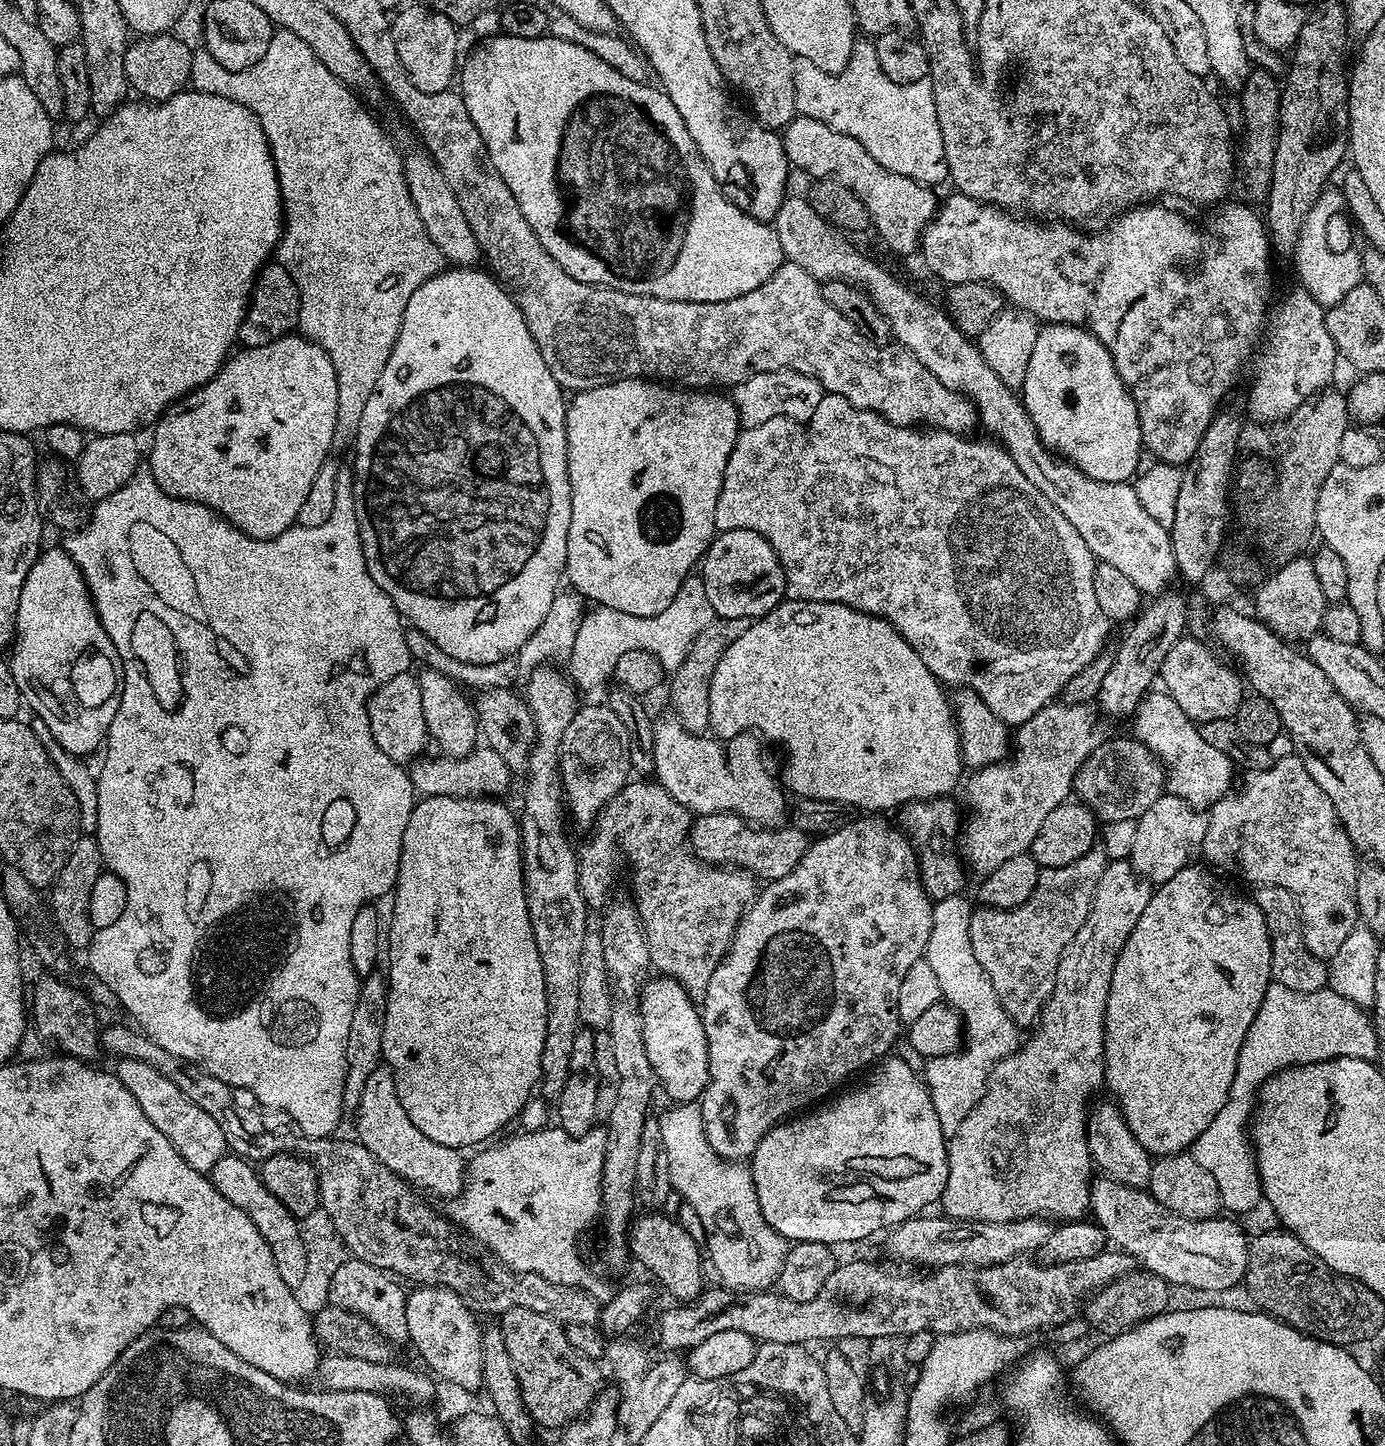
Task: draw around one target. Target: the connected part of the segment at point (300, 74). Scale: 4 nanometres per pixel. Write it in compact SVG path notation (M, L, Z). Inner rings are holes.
M273 31L266 54L254 66L237 72L226 70L207 50L197 51L192 58L190 84L197 92L218 94L246 106L260 120L272 151L274 179L280 184L282 231L274 256L294 278L294 286L298 286L299 331L320 344L330 362L334 362L338 378L339 443L355 445L366 398L375 390L394 342L400 337L406 302L410 302L410 294L424 280L438 271L437 265L432 265L432 240L424 233L422 218L414 210L404 181L399 153L392 149L375 118L356 101L357 93L330 74L314 50L293 32Z

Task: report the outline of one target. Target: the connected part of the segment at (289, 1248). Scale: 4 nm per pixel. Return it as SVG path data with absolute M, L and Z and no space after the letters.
M225 1153L208 1173L209 1180L224 1198L229 1199L248 1214L258 1227L259 1233L270 1244L278 1274L288 1288L298 1287L306 1269L306 1244L302 1242L299 1232L299 1221L286 1210L285 1206L267 1190L261 1182L259 1171L245 1158L236 1153Z

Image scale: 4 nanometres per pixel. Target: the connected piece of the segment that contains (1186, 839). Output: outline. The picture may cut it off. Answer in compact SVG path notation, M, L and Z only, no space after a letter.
M1163 794L1136 820L1134 850L1130 857L1132 868L1153 885L1159 886L1174 878L1178 870L1189 867L1195 856L1201 855L1208 817L1182 798Z

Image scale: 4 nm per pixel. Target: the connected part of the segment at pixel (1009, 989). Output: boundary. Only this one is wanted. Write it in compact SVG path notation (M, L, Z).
M1103 846L1091 848L1086 854L1082 854L1082 858L1078 858L1078 862L1070 862L1070 866L1041 868L1038 886L1034 886L1034 894L1030 894L1030 898L1026 898L1022 906L1003 910L980 906L973 911L970 918L970 944L974 958L978 958L978 966L986 970L990 986L994 986L994 994L998 994L998 1002L1002 1002L1006 1014L1010 1014L1017 1028L1031 1029L1039 1020L1040 1011L1044 1009L1044 1004L1054 990L1060 960L1090 914L1094 890L1098 890L1098 881L1102 879L1102 870L1106 870L1108 862Z

